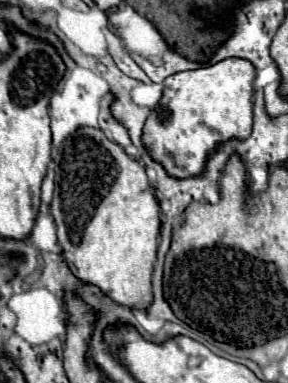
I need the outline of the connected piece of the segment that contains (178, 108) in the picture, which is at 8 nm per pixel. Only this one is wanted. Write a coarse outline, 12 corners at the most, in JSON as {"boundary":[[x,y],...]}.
{"boundary":[[254,65],[166,77],[142,141],[170,175],[248,137]]}

